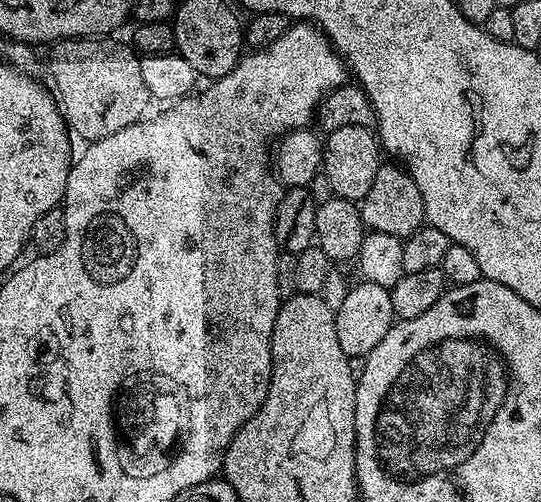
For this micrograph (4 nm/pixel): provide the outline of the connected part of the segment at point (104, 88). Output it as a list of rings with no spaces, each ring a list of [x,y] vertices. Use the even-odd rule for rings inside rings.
[[[85,37],[82,39],[62,39],[51,44],[48,55],[48,71],[52,74],[51,86],[59,102],[60,111],[68,125],[69,132],[85,144],[102,141],[126,125],[134,125],[145,118],[144,111],[150,106],[148,90],[142,78],[141,56],[127,42],[115,43],[112,37]]]

